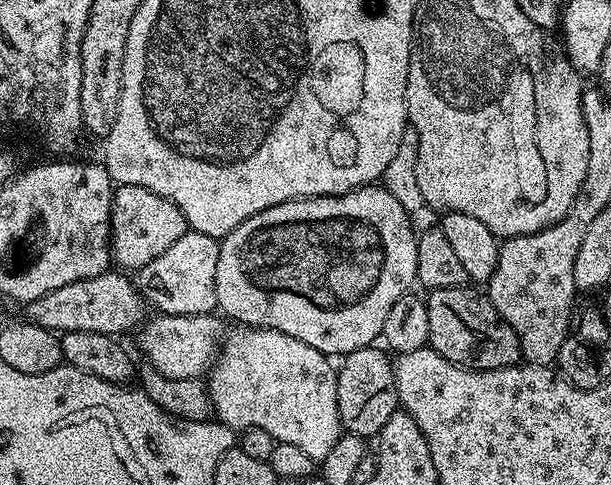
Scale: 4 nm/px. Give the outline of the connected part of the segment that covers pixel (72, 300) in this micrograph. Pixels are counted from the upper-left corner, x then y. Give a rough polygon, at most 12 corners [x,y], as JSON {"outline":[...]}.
{"outline":[[108,271],[26,302],[56,335],[138,330],[145,302]]}

